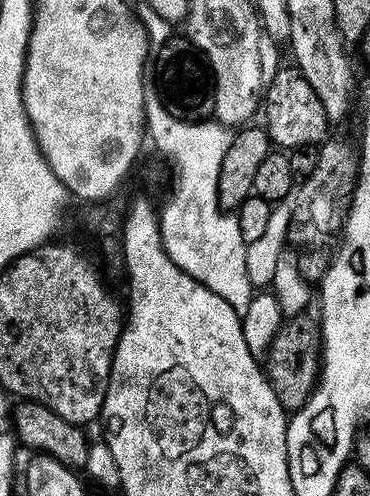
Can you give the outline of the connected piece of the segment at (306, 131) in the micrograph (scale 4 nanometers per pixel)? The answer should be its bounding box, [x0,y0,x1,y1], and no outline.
[264,66,328,148]

